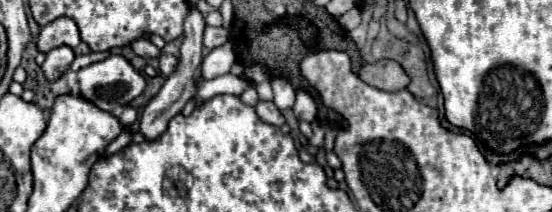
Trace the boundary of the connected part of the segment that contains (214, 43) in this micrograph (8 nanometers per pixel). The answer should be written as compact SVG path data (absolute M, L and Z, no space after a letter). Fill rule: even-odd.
M206 27L204 29L204 47L216 49L228 41L228 33L222 27Z

